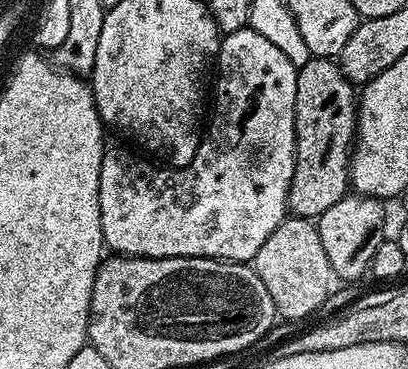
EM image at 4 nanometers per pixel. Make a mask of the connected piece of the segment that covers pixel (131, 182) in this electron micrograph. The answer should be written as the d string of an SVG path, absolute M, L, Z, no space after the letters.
M243 27L234 32L228 33L220 41L219 47L215 53L215 64L217 60L217 93L213 96L213 117L208 117L207 127L204 129L203 135L195 150L195 158L191 158L191 162L182 168L172 166L162 166L160 163L148 164L145 160L140 160L137 156L132 156L125 148L110 147L103 154L103 162L101 163L101 173L99 174L99 210L101 211L101 238L104 247L110 253L118 256L146 256L147 258L167 258L168 256L206 256L212 260L231 260L234 262L252 261L254 254L259 250L259 246L263 246L263 242L267 242L267 238L271 238L271 234L281 225L281 221L286 219L287 209L289 207L289 187L291 186L291 178L295 174L295 90L297 89L297 67L291 62L291 58L287 58L287 54L283 54L283 50L279 50L279 46L267 42L267 38L263 38L263 34L259 34L251 27Z

